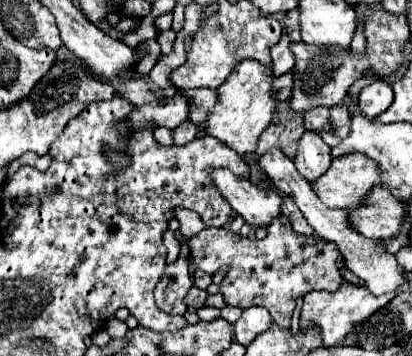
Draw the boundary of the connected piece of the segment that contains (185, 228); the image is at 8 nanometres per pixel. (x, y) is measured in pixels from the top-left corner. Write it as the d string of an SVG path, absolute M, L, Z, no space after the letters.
M177 208L175 218L179 221L180 232L185 240L189 240L194 234L206 228L198 213L193 210Z

